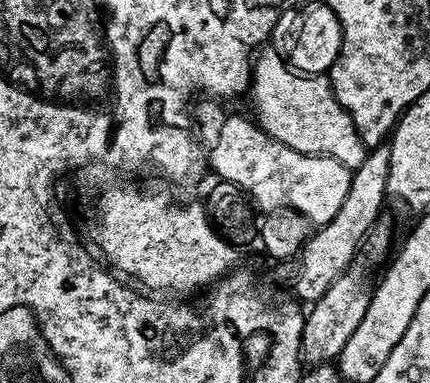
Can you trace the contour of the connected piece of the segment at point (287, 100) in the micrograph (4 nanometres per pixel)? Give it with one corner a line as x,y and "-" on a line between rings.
260,61
253,62
252,65
250,96
252,95
252,103
256,106
255,118
259,126
282,145
303,155
325,155
350,169
362,165
366,154
364,142
358,137
356,126
352,124
348,112
344,110
344,106
338,102
335,93
332,92
331,78
327,74
297,74
281,61
276,65
276,72
268,71
267,65

